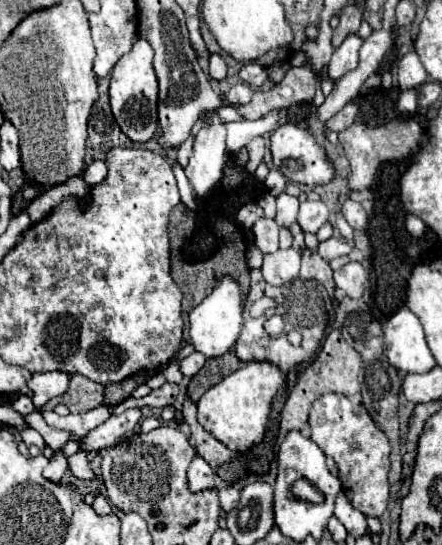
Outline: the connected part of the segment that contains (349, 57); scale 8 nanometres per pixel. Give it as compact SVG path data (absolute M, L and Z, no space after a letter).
M351 34L343 40L343 44L333 52L333 58L329 62L329 78L339 80L343 74L355 70L361 44L363 44L363 40L357 34Z

